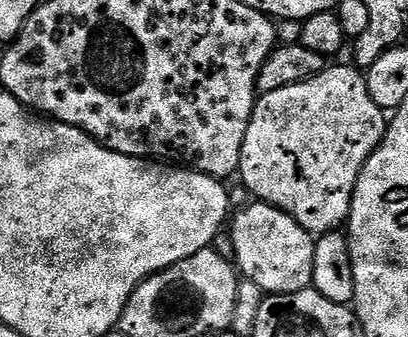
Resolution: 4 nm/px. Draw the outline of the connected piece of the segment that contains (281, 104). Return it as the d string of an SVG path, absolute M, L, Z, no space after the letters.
M345 63L345 65L329 64L321 73L306 79L302 83L294 83L290 87L278 87L278 91L260 93L257 96L256 106L250 119L250 127L246 127L246 139L242 143L238 177L244 188L257 202L273 205L284 213L288 213L306 232L313 235L331 233L339 230L347 222L348 213L352 209L352 196L354 195L354 187L358 183L358 175L370 159L370 155L382 143L386 130L388 130L388 121L386 120L385 110L380 109L378 103L374 103L374 99L370 99L367 76L348 63Z

